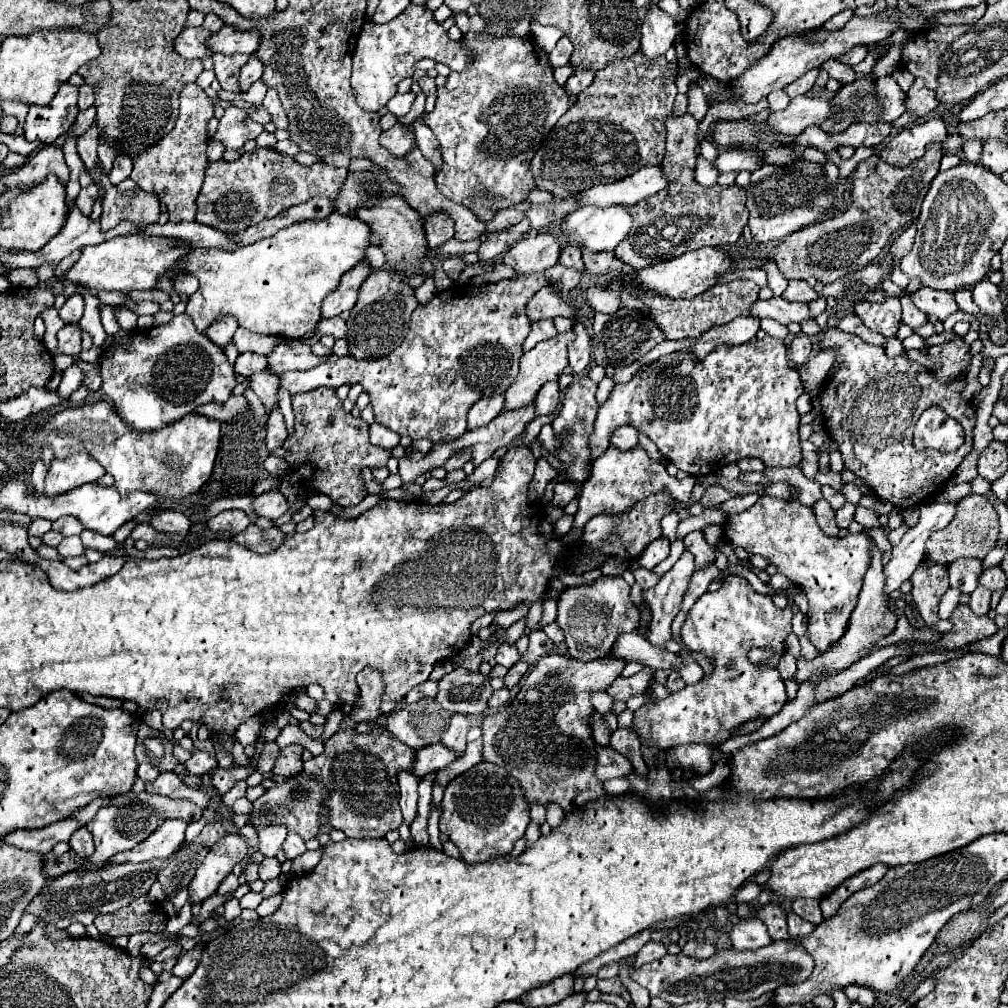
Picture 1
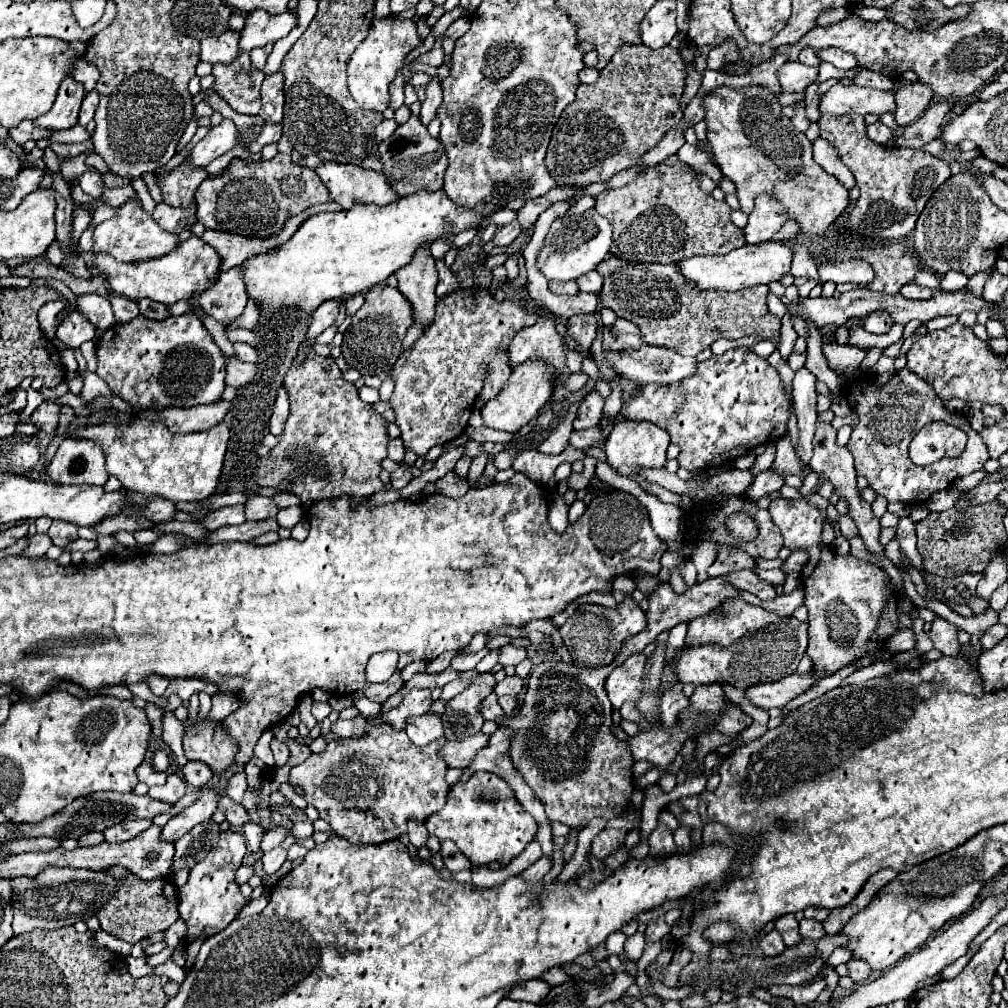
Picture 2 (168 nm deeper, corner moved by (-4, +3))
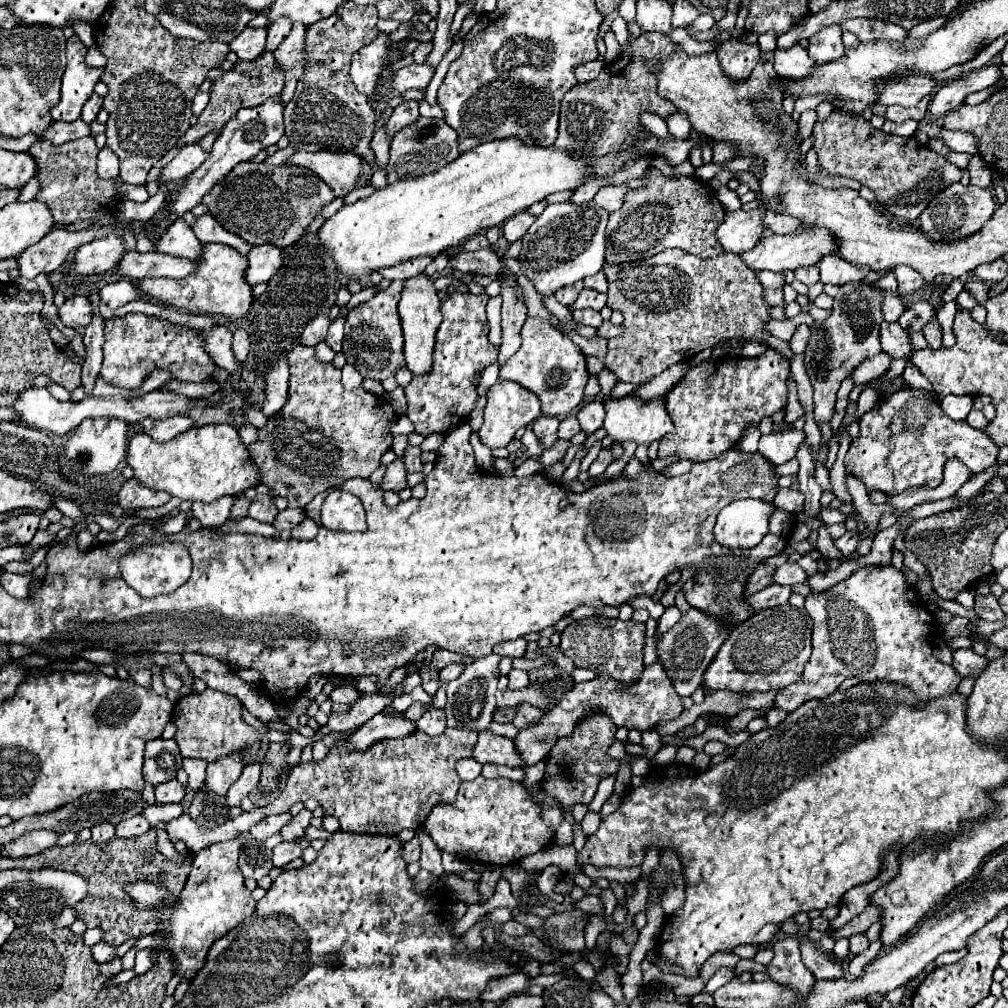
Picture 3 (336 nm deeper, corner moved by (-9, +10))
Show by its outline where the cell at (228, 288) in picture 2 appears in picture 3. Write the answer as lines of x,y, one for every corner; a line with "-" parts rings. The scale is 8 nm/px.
259,245
249,251
249,269
247,281
249,285
257,285
261,281
271,279
279,267
283,265
283,249
273,245

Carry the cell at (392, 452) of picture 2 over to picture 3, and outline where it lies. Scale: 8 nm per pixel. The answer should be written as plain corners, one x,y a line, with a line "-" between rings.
407,447
407,453
403,457
403,463
405,463
405,469
407,473
419,473
423,469
423,463
421,463
421,449
419,447

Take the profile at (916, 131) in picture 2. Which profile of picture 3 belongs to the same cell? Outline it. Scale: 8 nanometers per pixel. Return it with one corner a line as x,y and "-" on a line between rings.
987,65
987,67
983,67
979,71
971,71
967,75
963,73
959,79
941,87
933,95
933,99
929,103
929,111
933,117
941,117
943,113
955,111
967,95
981,91
981,89
987,89
987,87
995,85
999,79
1001,79
1001,71
995,65

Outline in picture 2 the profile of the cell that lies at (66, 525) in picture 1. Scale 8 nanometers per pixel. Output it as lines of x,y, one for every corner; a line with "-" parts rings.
54,520
48,534
56,546
64,548
66,544
70,544
72,540
78,538
78,530
80,530
80,526
76,526
76,524
70,524
66,520

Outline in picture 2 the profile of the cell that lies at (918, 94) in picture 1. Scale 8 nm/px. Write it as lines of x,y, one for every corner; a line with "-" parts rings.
914,82
914,84
902,86
896,92
896,110
894,110
896,122
900,126
908,126
908,124
916,122
930,106
932,96
934,96
934,92
930,90
928,84

